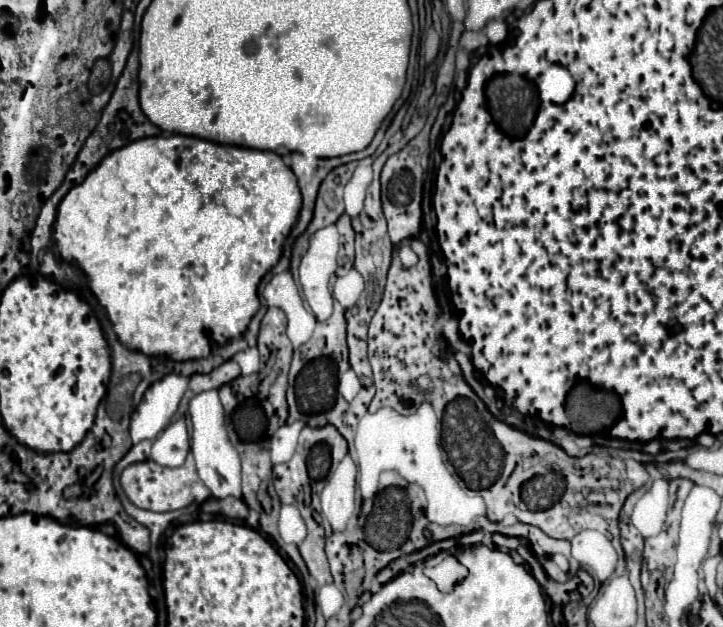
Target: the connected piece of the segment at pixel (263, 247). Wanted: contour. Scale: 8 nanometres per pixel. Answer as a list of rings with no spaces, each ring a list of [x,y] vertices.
[[[181,134],[141,138],[105,156],[101,164],[87,174],[85,182],[71,188],[69,194],[63,198],[63,202],[59,204],[55,226],[53,226],[55,254],[61,260],[75,262],[83,268],[93,294],[97,296],[99,304],[105,308],[109,320],[113,322],[115,334],[127,348],[145,352],[147,356],[165,354],[173,360],[195,360],[195,358],[209,356],[211,342],[225,344],[227,340],[237,338],[245,332],[245,328],[249,326],[249,320],[259,310],[257,286],[261,278],[277,264],[283,242],[291,232],[293,224],[297,222],[299,210],[301,210],[301,192],[297,188],[297,178],[293,176],[293,170],[275,152],[251,150],[251,148],[239,148],[239,146],[221,146],[209,140],[181,136]]]

